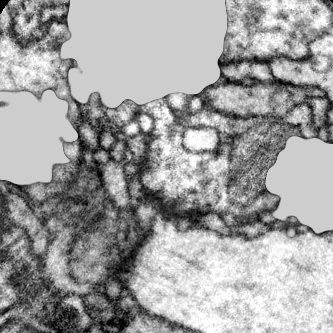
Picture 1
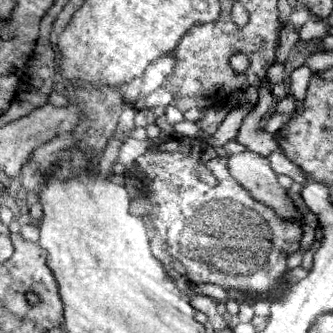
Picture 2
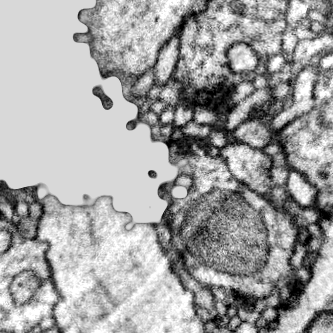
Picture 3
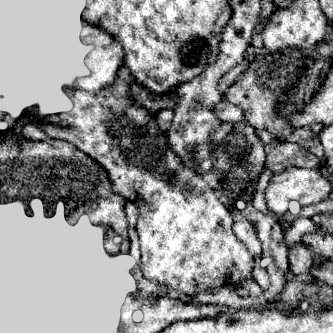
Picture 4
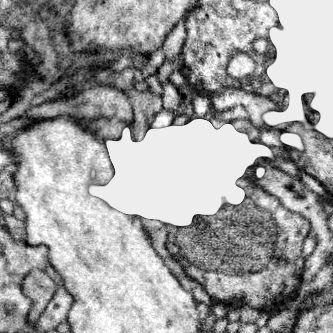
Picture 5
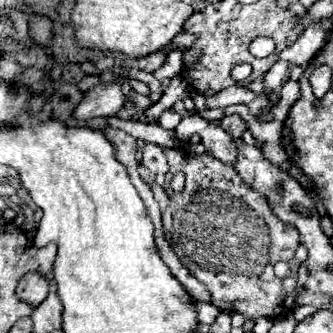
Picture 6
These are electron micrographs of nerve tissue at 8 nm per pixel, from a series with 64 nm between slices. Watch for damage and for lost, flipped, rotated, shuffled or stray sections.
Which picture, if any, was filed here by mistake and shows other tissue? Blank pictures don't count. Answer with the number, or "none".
4

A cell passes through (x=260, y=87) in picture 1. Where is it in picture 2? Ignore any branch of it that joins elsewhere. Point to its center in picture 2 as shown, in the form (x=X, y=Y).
(x=252, y=171)

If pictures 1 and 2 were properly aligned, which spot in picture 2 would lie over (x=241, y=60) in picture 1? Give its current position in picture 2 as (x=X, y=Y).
(x=297, y=165)

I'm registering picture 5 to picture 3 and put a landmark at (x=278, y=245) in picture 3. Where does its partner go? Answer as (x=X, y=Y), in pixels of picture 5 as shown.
(x=288, y=242)

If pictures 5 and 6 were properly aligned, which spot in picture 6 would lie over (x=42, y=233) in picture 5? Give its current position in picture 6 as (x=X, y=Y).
(x=53, y=232)

